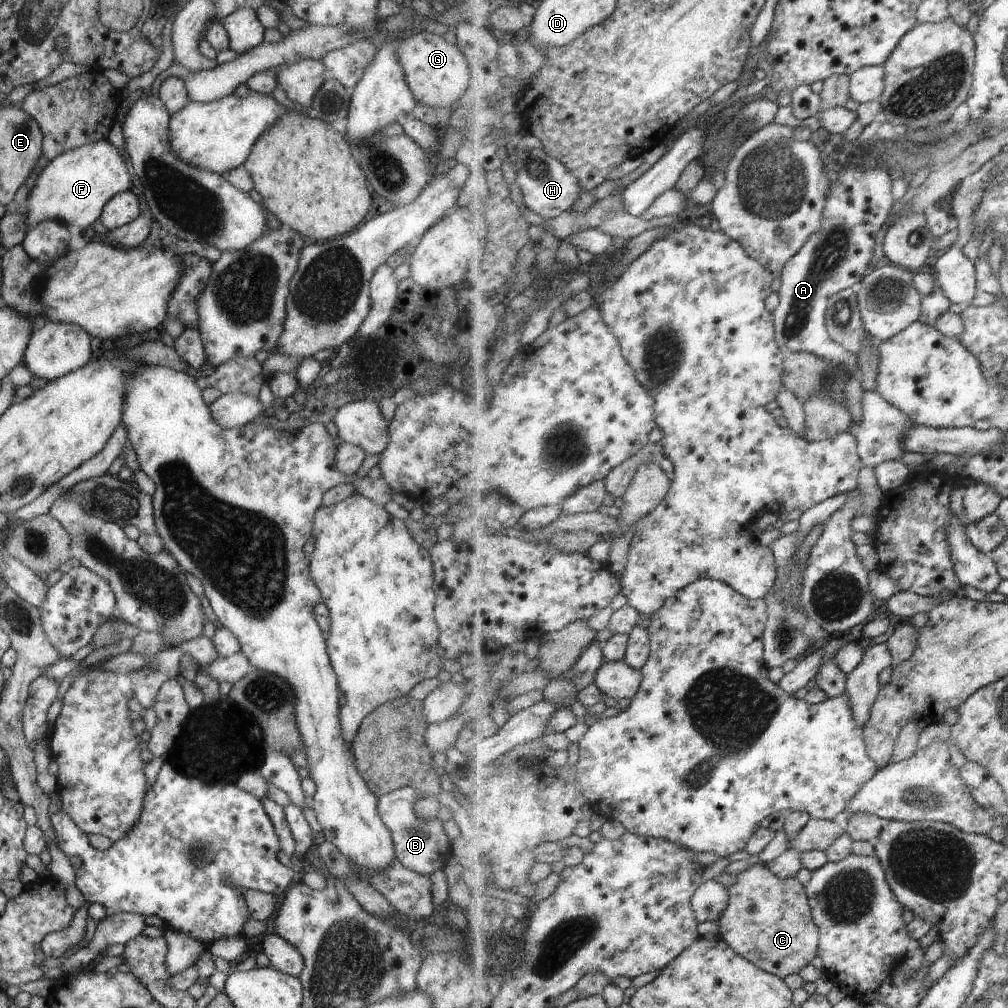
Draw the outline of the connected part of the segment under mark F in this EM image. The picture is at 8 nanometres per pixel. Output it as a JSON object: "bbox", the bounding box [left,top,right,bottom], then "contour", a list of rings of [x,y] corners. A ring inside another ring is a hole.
{"bbox":[25,138,131,231],"contour":[[[105,138],[62,152],[47,161],[26,200],[25,231],[44,219],[55,220],[66,227],[75,225],[84,230],[100,218],[103,205],[115,193],[127,190],[131,184],[131,174],[117,151]]]}

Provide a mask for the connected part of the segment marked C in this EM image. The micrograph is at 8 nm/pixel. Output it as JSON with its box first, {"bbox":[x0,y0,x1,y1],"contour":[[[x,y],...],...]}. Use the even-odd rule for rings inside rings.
{"bbox":[718,863,820,979],"contour":[[[764,863],[754,864],[737,876],[734,885],[728,887],[729,902],[722,918],[718,920],[720,937],[738,954],[764,971],[780,976],[782,979],[805,968],[815,960],[820,943],[820,930],[812,919],[808,894],[803,884],[795,876],[780,879]]]}

